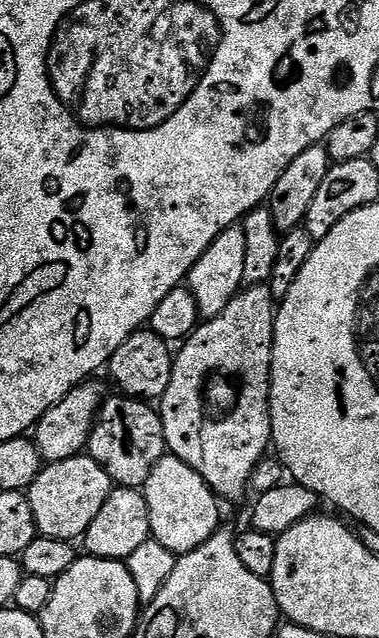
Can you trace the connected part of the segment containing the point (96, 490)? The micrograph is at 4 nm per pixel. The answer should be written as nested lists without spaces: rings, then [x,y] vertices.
[[[76,456],[69,460],[46,463],[37,480],[33,480],[33,484],[25,493],[29,500],[29,508],[33,508],[36,531],[45,538],[74,543],[75,538],[82,539],[86,535],[89,524],[93,524],[97,512],[101,512],[101,504],[105,504],[112,489],[112,480],[105,472],[105,468],[101,468],[101,464],[97,464],[89,456]]]

